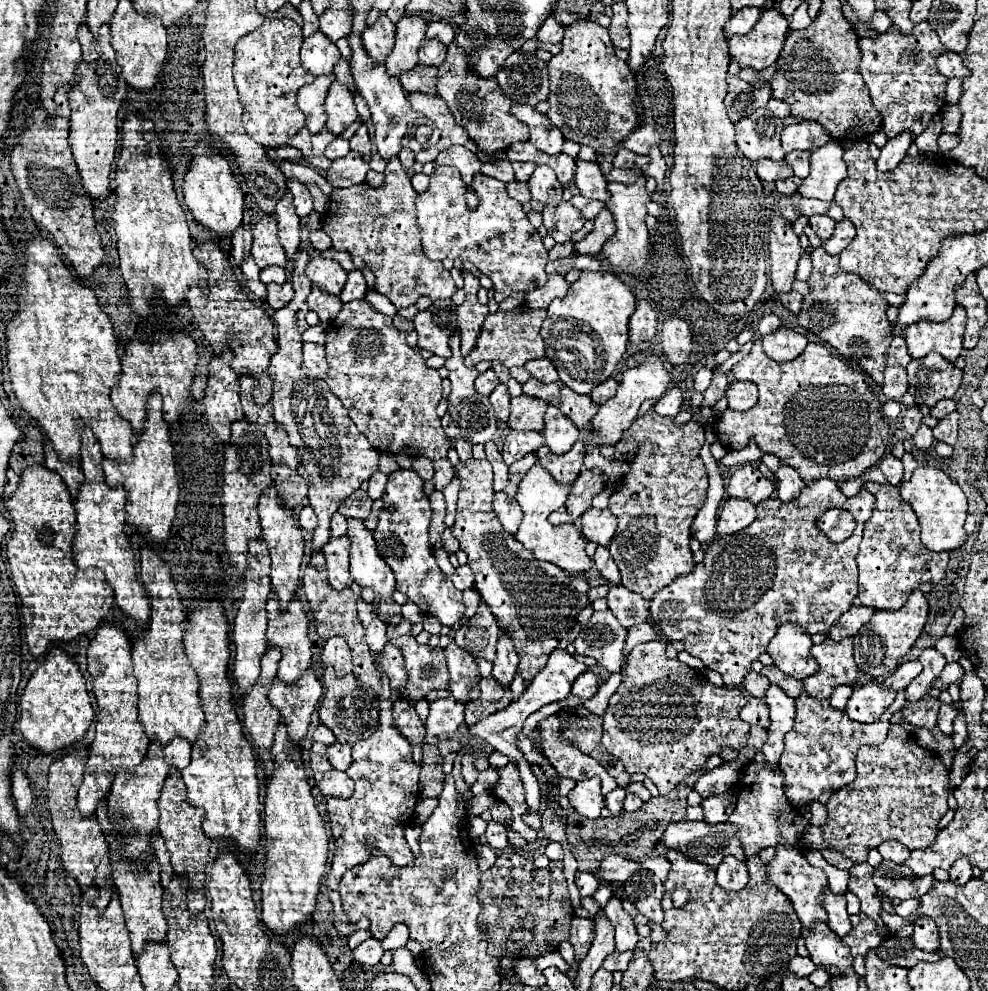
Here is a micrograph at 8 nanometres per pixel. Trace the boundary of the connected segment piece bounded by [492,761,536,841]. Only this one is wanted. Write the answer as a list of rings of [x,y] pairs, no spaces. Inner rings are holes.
[[[512,761],[506,767],[500,769],[500,779],[498,779],[496,787],[492,789],[492,793],[500,801],[510,805],[510,809],[514,813],[512,829],[518,831],[526,841],[536,841],[536,831],[532,827],[526,827],[524,821],[522,821],[522,815],[528,811],[528,807],[526,807],[526,801],[524,801],[524,785],[522,785],[518,769]]]

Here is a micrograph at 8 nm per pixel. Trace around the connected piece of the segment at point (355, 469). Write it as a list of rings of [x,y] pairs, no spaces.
[[[302,253],[294,263],[294,297],[286,307],[272,315],[278,327],[278,351],[271,359],[268,372],[274,381],[274,419],[284,425],[290,443],[300,451],[300,475],[308,483],[308,501],[318,515],[318,527],[314,529],[312,539],[312,551],[318,553],[330,541],[330,517],[336,513],[340,503],[360,487],[362,481],[370,479],[370,475],[378,471],[380,453],[358,431],[354,421],[350,421],[346,407],[330,393],[328,385],[322,379],[304,377],[301,373],[302,333],[308,329],[306,297],[312,287],[312,281],[304,273],[306,263],[308,255]]]

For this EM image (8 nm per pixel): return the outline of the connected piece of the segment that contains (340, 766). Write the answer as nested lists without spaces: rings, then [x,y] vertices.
[[[338,741],[334,745],[330,745],[328,747],[328,761],[332,763],[334,769],[346,771],[350,767],[350,761],[352,761],[350,745],[348,743],[338,743]]]

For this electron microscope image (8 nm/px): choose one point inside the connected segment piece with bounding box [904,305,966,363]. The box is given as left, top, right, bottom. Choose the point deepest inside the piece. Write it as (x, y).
(945, 338)

